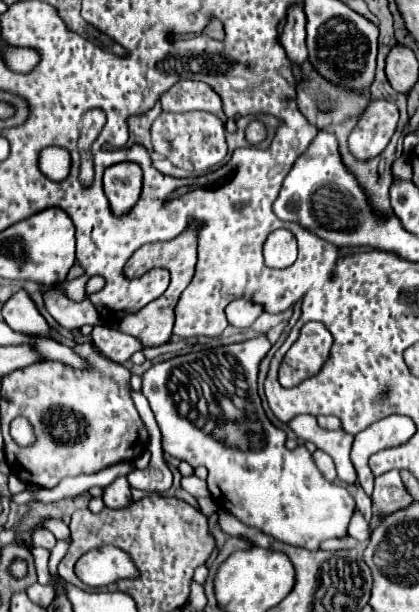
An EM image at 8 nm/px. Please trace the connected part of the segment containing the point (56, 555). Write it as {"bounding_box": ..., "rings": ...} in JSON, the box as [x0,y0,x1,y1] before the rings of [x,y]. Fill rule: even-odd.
{"bounding_box":[49,538,71,577],"rings":[[[71,538],[67,540],[59,540],[57,541],[55,547],[51,550],[50,558],[49,558],[49,570],[52,576],[57,577],[57,567],[62,558],[66,555],[68,551],[69,544],[71,542]]]}

